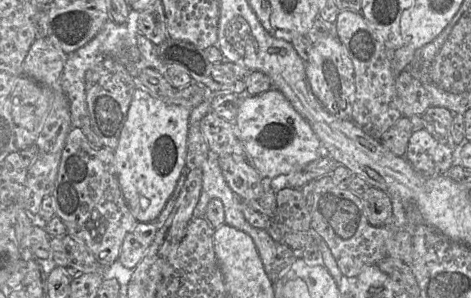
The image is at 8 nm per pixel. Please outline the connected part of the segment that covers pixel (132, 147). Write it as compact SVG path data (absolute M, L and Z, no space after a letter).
M139 86L134 92L118 145L113 152L120 189L127 206L138 222L154 222L177 186L186 165L190 114L191 109L166 103Z

